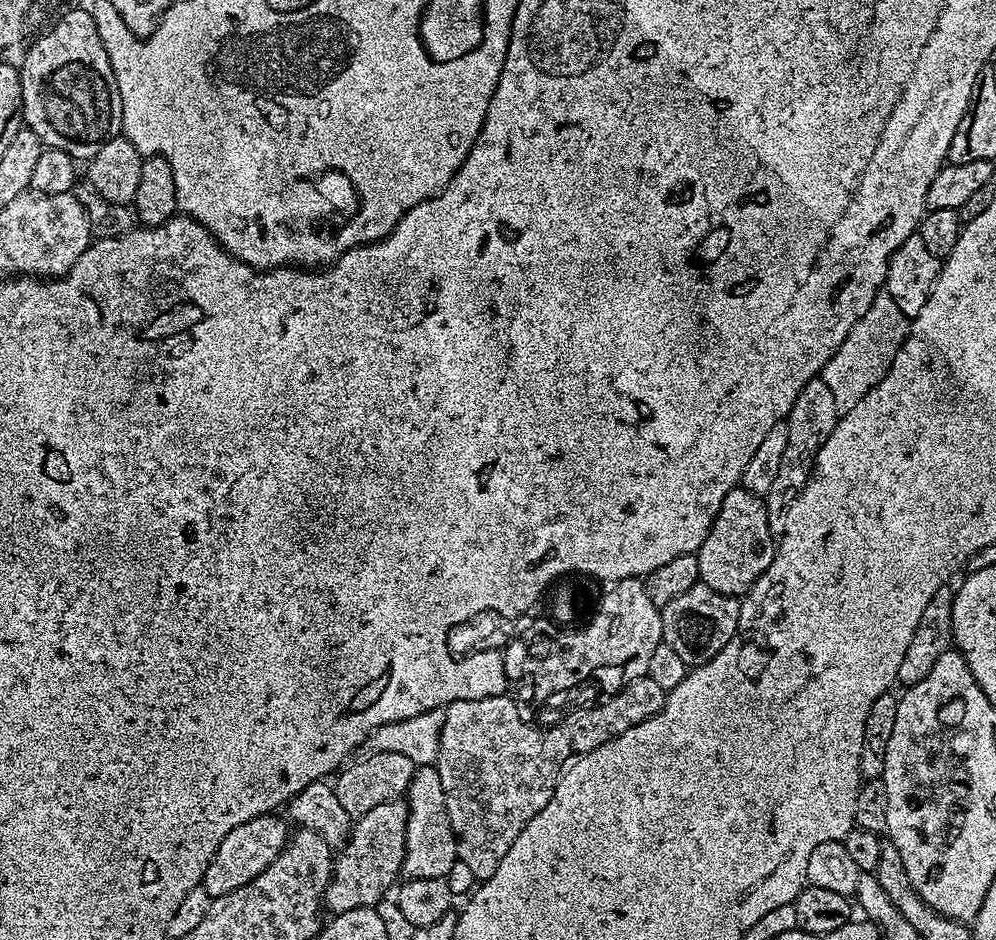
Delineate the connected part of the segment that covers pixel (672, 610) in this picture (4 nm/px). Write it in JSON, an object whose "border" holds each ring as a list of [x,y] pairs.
{"border":[[[699,583],[690,586],[690,590],[686,590],[686,594],[673,598],[671,602],[666,602],[666,606],[660,609],[660,617],[662,618],[663,641],[682,658],[689,669],[694,669],[710,662],[710,658],[714,658],[714,654],[718,654],[718,650],[722,650],[722,646],[726,646],[726,642],[730,642],[730,638],[735,634],[738,626],[740,600],[734,596],[718,594],[718,590],[710,590],[710,586]]]}

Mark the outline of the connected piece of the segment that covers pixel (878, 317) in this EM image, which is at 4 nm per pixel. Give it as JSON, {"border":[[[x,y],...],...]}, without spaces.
{"border":[[[878,294],[874,302],[870,302],[870,310],[866,310],[866,314],[854,322],[850,334],[846,334],[846,342],[838,346],[822,373],[822,379],[834,398],[837,413],[854,410],[854,406],[858,406],[858,402],[862,402],[862,398],[866,398],[866,394],[870,394],[870,390],[874,390],[874,386],[886,378],[894,362],[894,354],[898,354],[902,342],[908,336],[909,323],[909,316],[902,314],[894,298],[887,294]]]}

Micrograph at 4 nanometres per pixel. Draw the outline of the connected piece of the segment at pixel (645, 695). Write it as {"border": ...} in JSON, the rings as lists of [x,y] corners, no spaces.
{"border":[[[640,676],[634,682],[624,684],[617,696],[605,704],[584,708],[577,716],[561,722],[557,728],[535,728],[520,714],[519,703],[511,695],[490,698],[459,700],[444,708],[444,725],[438,746],[435,768],[442,778],[442,790],[446,794],[446,810],[450,814],[450,826],[456,835],[456,859],[466,862],[477,881],[483,882],[498,870],[506,850],[514,846],[514,838],[522,834],[526,822],[550,802],[566,765],[573,758],[584,756],[590,750],[610,742],[618,734],[649,720],[662,710],[666,692],[649,676]]]}

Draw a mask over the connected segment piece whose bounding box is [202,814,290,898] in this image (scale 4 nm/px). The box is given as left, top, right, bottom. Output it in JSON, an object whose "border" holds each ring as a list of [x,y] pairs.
{"border":[[[269,814],[258,818],[250,818],[250,822],[242,822],[242,826],[234,826],[230,833],[226,834],[226,838],[222,838],[222,842],[218,842],[218,850],[214,850],[214,858],[210,858],[202,881],[202,887],[206,890],[209,898],[230,894],[231,890],[236,890],[239,886],[252,881],[262,870],[266,870],[271,862],[274,862],[287,844],[290,835],[289,825],[283,820],[284,825],[278,817],[279,815]]]}

